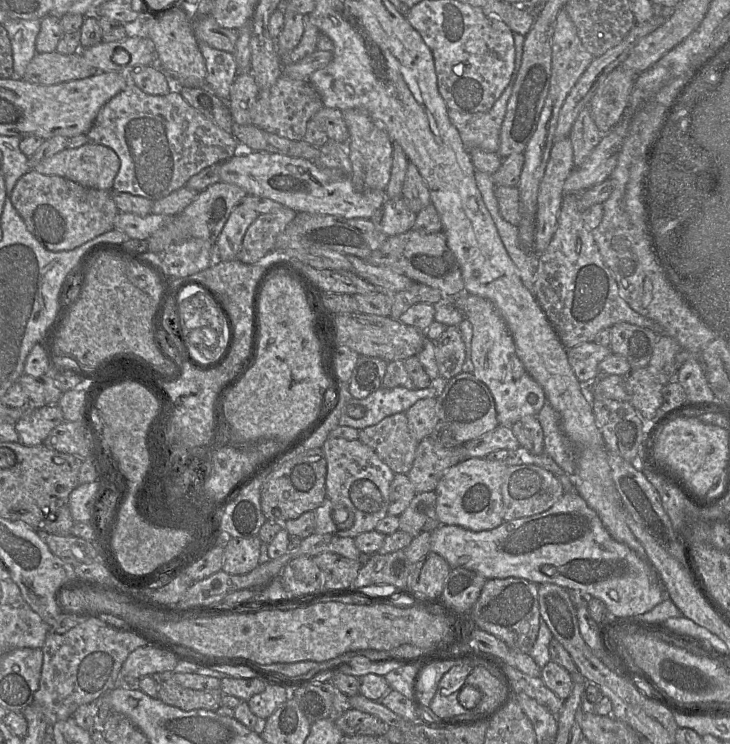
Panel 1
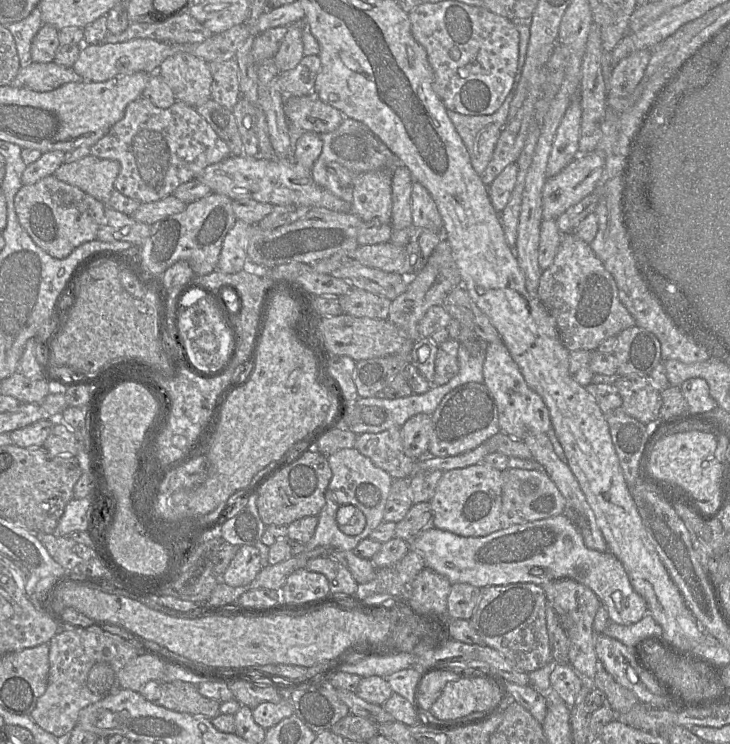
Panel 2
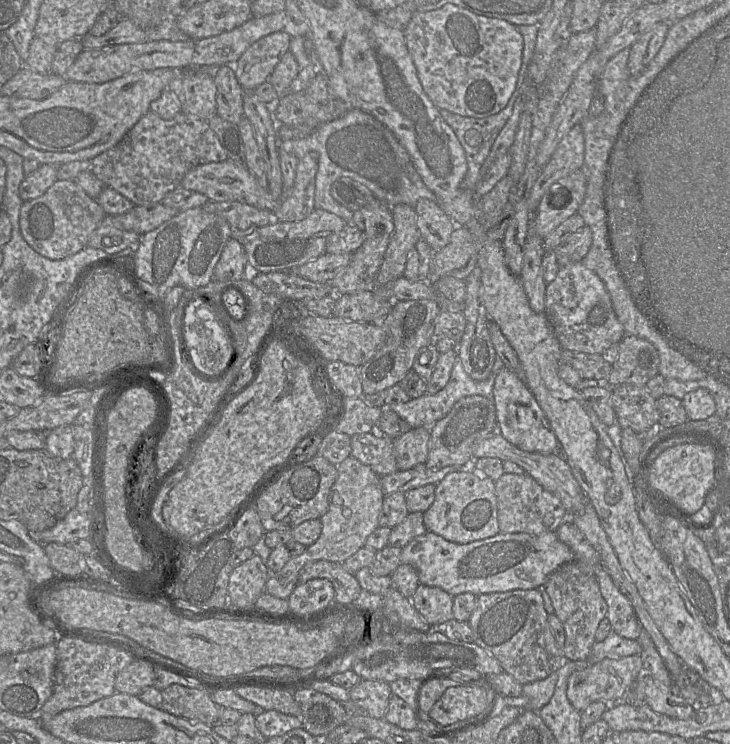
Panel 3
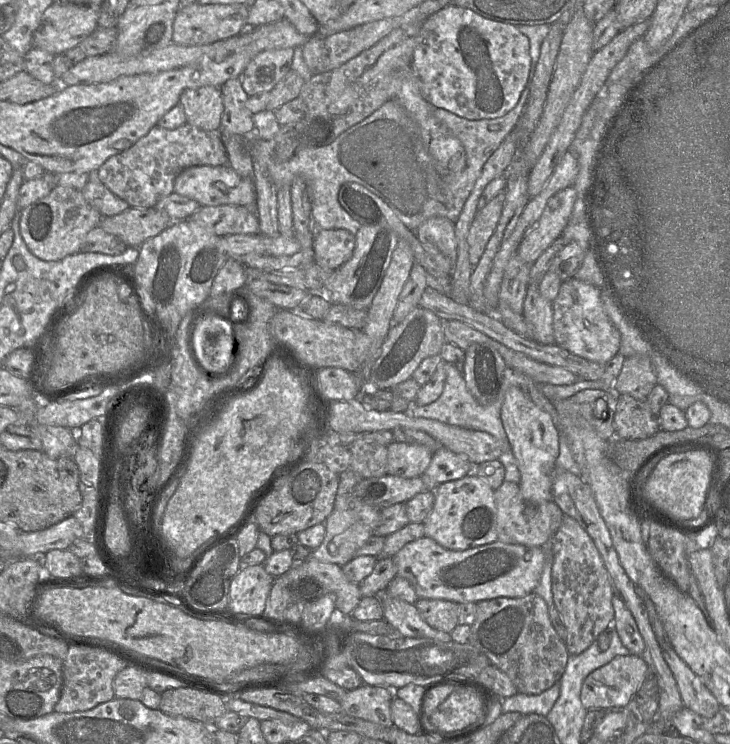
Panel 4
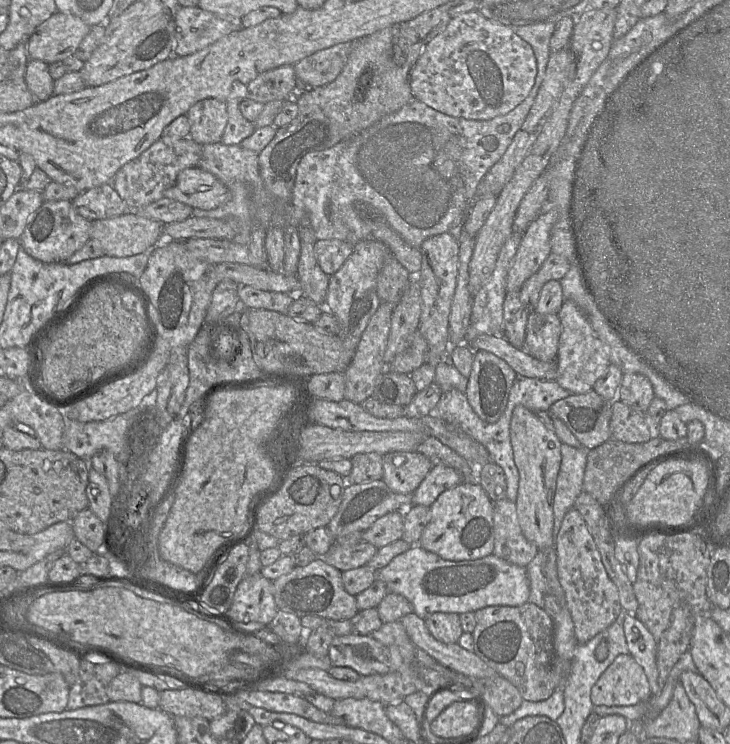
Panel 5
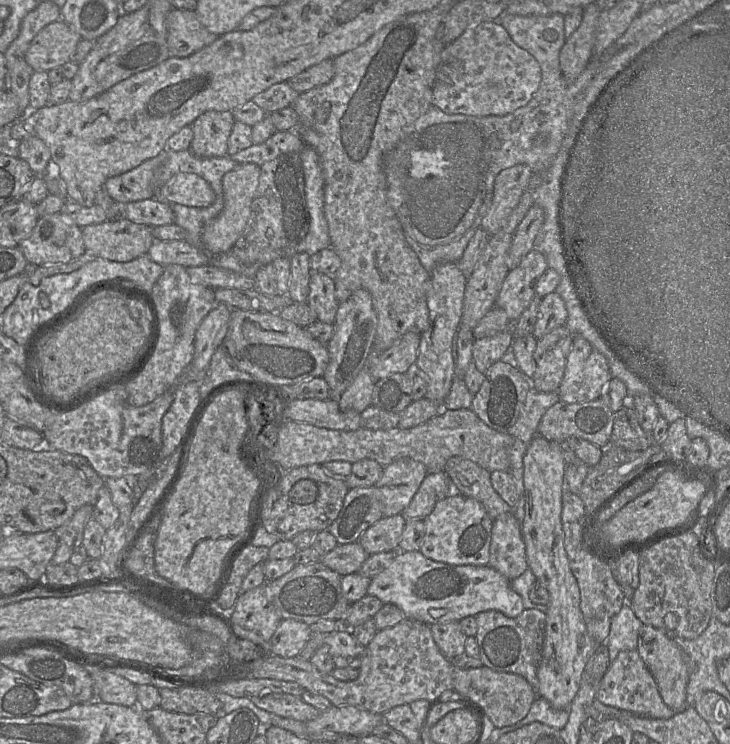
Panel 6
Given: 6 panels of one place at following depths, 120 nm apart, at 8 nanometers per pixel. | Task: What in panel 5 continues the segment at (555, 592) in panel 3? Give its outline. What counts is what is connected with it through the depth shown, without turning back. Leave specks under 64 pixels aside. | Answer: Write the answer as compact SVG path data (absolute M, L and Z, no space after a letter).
M572 507L564 516L555 538L557 573L564 591L578 645L604 632L622 611L616 585L609 578L595 541L580 513Z

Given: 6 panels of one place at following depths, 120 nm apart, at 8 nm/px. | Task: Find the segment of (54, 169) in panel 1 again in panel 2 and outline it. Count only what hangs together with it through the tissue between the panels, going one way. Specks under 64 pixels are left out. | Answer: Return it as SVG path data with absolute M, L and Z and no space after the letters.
M87 155L78 161L63 163L53 175L60 181L81 189L107 206L115 190L114 182L119 171L118 161Z

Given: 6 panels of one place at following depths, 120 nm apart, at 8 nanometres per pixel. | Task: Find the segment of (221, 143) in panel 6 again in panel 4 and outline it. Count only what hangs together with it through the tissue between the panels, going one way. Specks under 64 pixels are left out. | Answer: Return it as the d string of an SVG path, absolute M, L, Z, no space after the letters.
M215 86L189 88L180 95L187 122L206 131L220 132L224 110L221 91Z

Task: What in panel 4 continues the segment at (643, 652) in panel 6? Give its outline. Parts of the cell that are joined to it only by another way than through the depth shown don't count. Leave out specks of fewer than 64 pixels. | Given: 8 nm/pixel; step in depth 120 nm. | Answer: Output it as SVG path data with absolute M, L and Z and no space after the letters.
M613 595L612 606L614 626L621 642L630 651L630 654L642 656L645 643L632 613L618 596Z

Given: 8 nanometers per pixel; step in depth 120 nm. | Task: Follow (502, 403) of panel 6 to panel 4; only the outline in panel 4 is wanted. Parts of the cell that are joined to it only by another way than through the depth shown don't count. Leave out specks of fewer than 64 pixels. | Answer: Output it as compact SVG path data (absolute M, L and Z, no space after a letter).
M473 343L465 350L460 365L472 396L481 405L493 403L500 393L507 367L499 352L489 344Z

